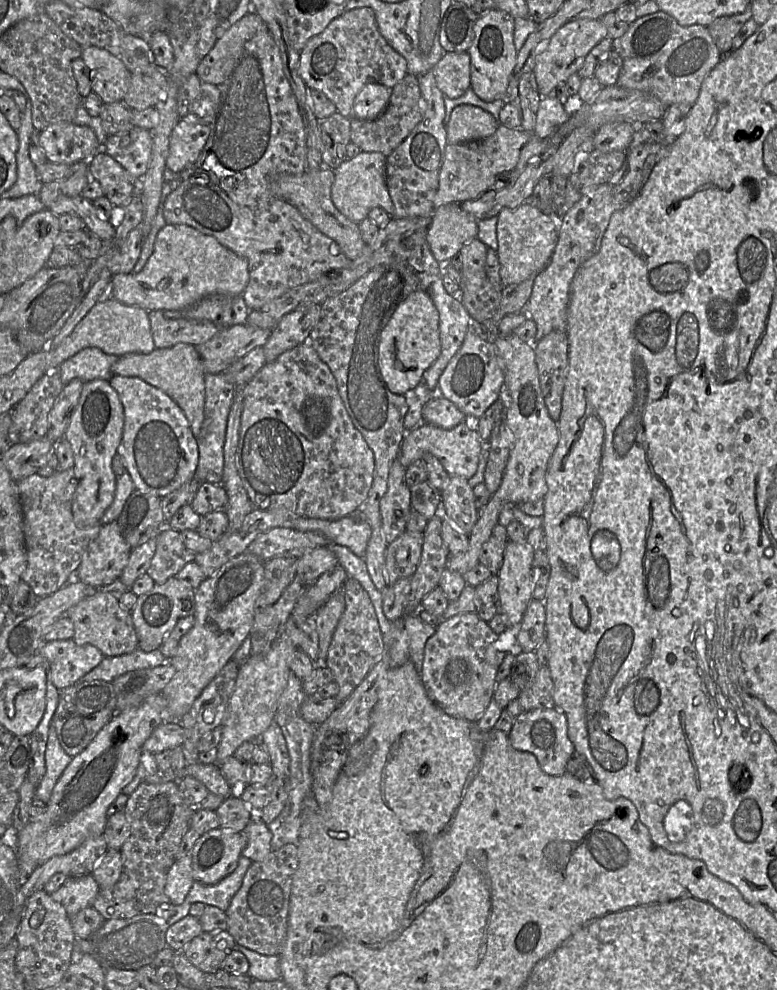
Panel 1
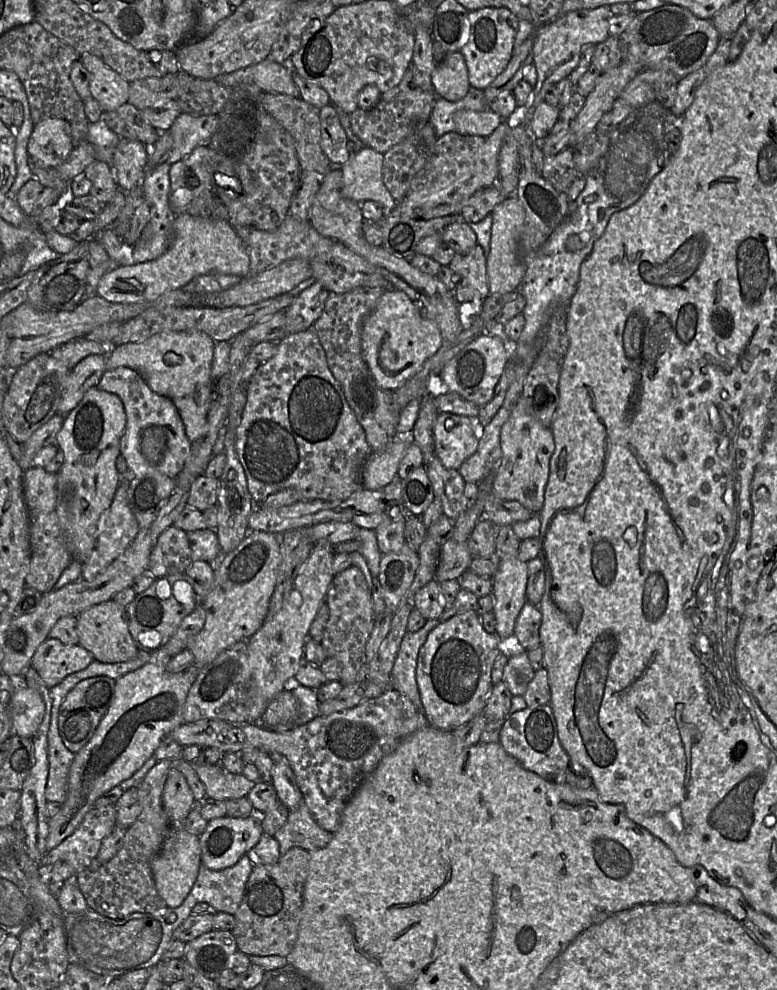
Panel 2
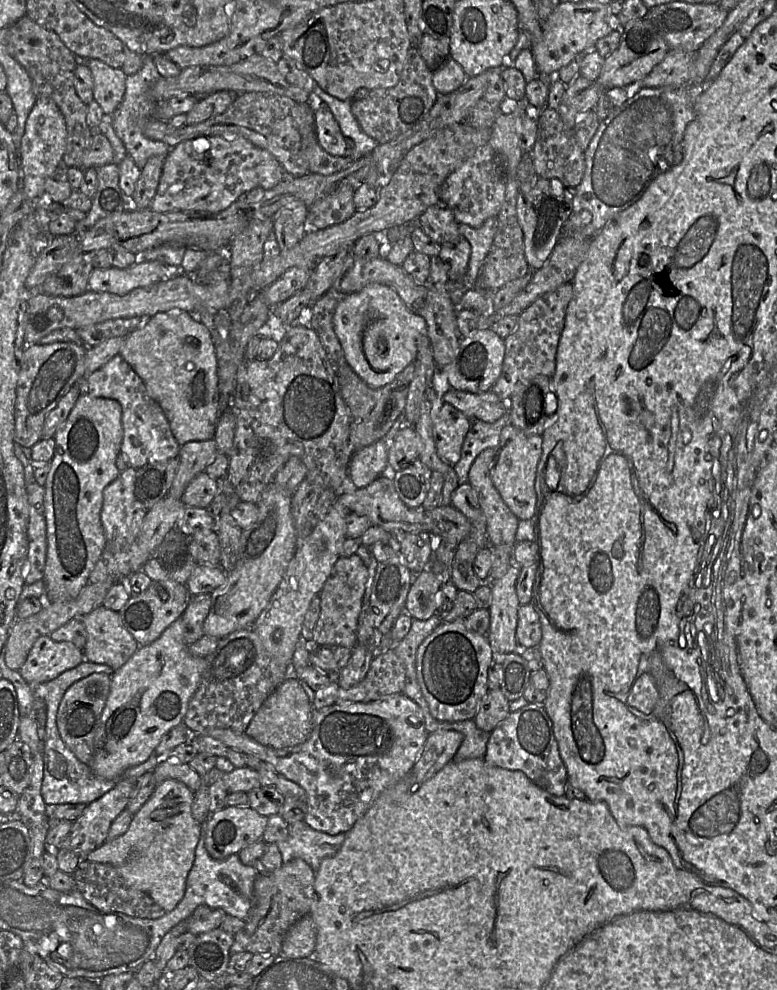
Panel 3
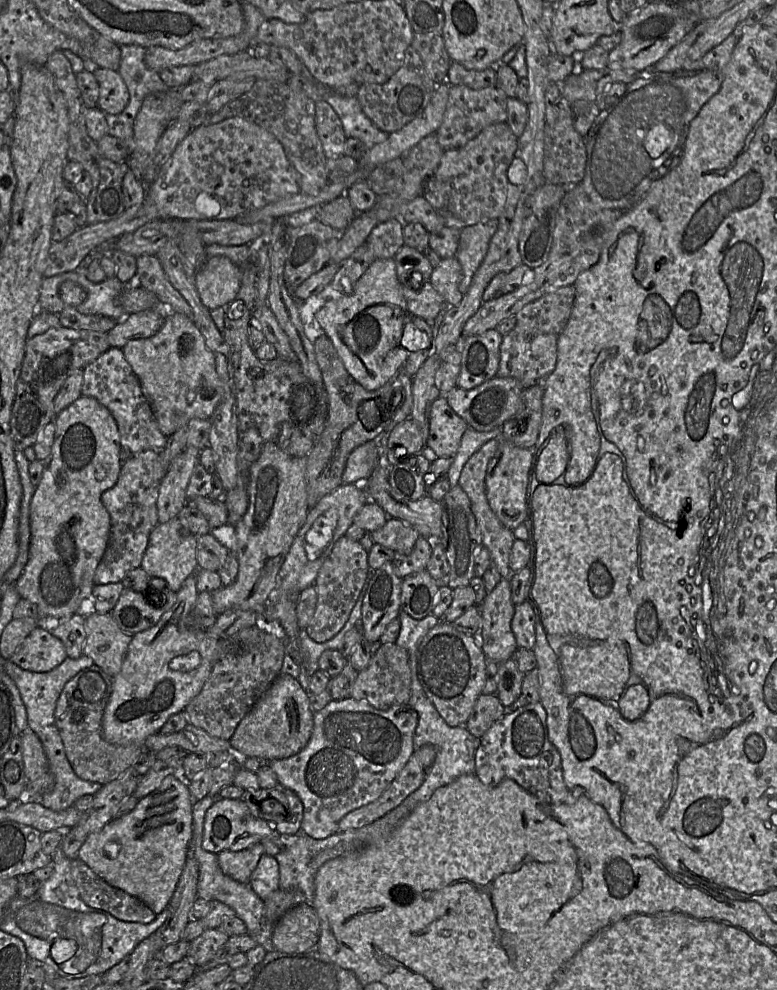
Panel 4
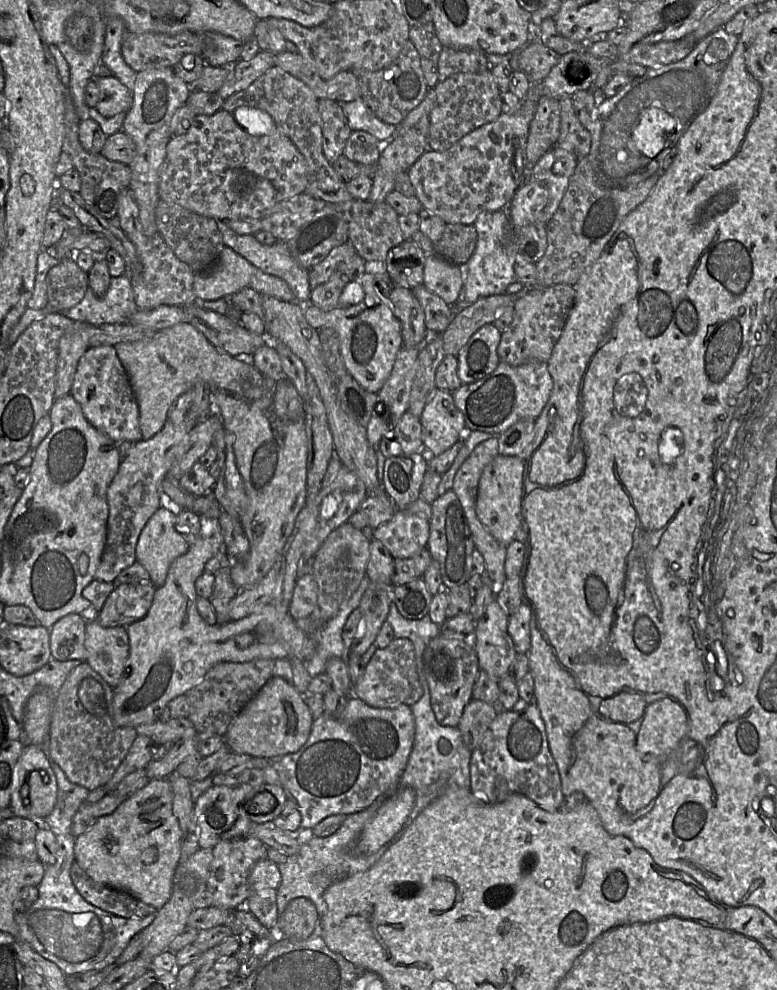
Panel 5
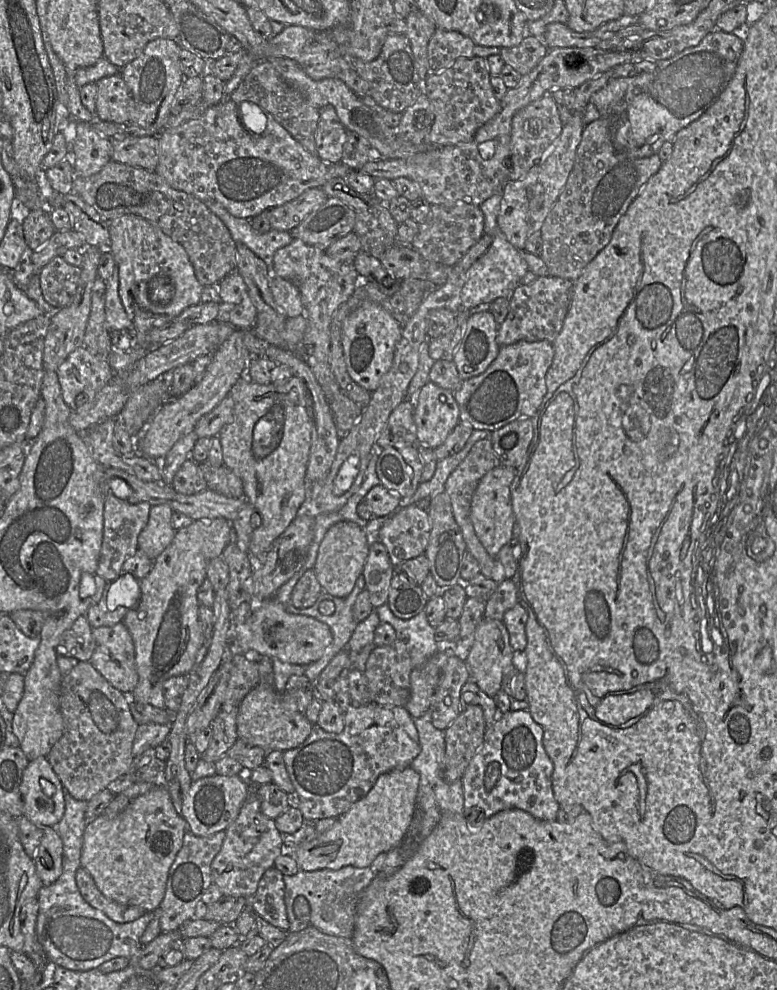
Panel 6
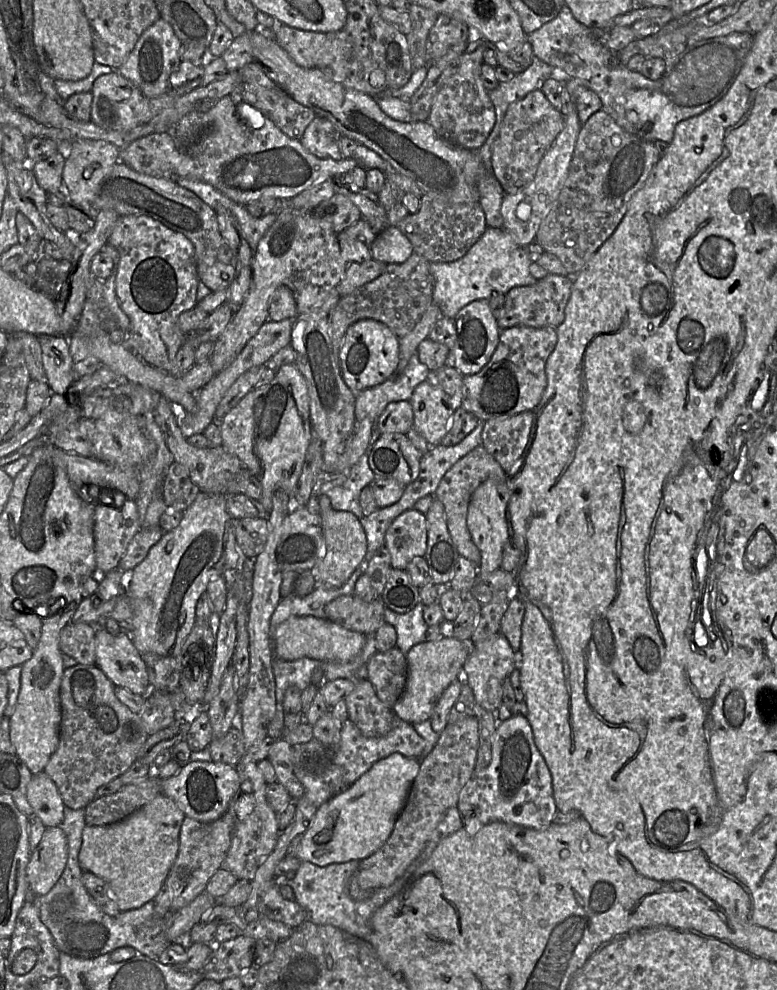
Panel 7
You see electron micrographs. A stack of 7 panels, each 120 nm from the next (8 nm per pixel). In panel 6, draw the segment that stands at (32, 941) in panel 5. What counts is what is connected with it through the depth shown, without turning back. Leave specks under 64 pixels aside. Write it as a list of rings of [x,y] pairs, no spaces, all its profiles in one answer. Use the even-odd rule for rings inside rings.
[[[65,788],[64,795],[64,816],[58,824],[52,826],[63,843],[63,872],[57,881],[48,886],[43,885],[39,890],[36,933],[48,958],[55,965],[75,971],[87,971],[116,957],[130,959],[139,954],[143,948],[141,937],[153,919],[154,912],[147,911],[132,922],[118,923],[83,898],[77,886],[76,872],[81,867],[88,802],[75,799]]]

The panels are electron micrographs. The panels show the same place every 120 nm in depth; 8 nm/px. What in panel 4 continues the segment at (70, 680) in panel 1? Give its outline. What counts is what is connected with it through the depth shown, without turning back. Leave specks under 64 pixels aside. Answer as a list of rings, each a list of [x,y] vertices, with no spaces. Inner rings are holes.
[[[37,626],[22,641],[10,661],[32,672],[48,672],[67,658],[60,639],[47,628]]]

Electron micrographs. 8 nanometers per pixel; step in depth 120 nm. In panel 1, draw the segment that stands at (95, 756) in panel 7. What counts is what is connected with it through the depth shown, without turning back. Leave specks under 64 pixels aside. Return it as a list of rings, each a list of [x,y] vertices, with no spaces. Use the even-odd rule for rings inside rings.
[[[94,679],[83,683],[76,682],[60,690],[58,706],[52,722],[66,753],[72,757],[80,754],[113,717],[115,705],[116,693],[112,682],[109,681]]]

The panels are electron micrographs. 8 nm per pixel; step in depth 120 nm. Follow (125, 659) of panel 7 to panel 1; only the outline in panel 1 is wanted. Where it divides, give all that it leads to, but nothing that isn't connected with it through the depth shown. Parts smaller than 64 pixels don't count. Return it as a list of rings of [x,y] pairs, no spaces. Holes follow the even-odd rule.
[[[98,589],[95,594],[84,598],[67,611],[74,625],[73,640],[78,645],[92,645],[105,657],[128,654],[138,648],[138,638],[130,610],[120,603],[114,589]]]

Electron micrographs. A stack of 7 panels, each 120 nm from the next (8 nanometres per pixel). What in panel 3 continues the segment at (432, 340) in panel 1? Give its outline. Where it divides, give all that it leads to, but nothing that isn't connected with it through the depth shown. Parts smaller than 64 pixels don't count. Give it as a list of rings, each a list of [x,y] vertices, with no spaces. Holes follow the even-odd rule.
[[[378,283],[356,293],[340,295],[333,327],[348,365],[372,389],[391,383],[413,363],[419,339],[428,336],[424,318],[411,312],[394,289]]]

